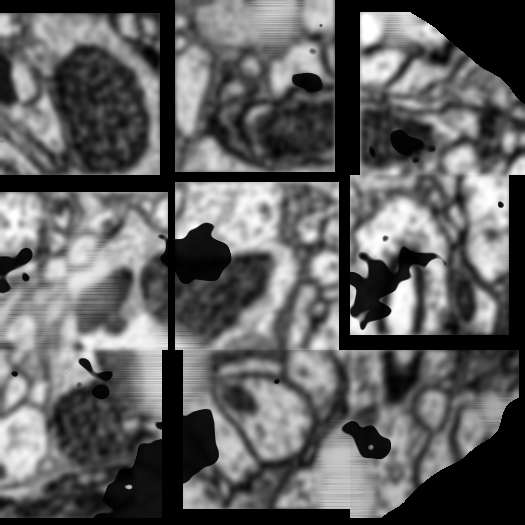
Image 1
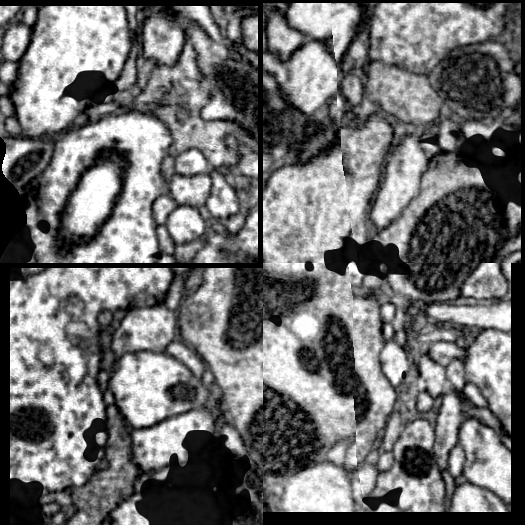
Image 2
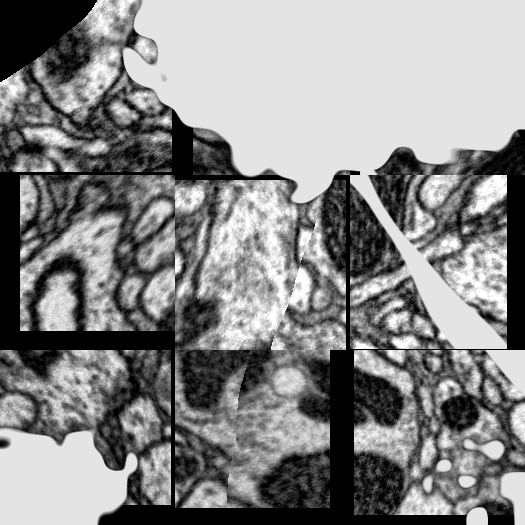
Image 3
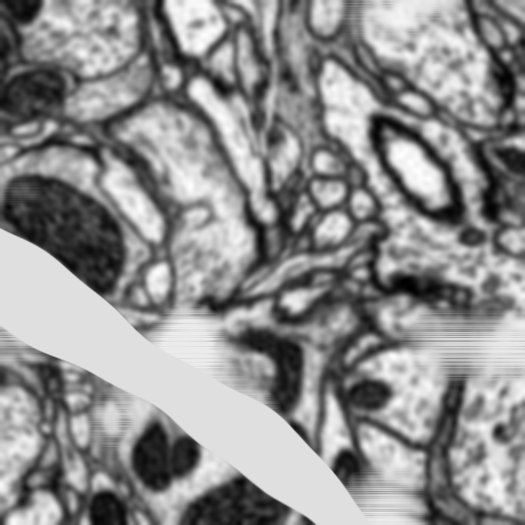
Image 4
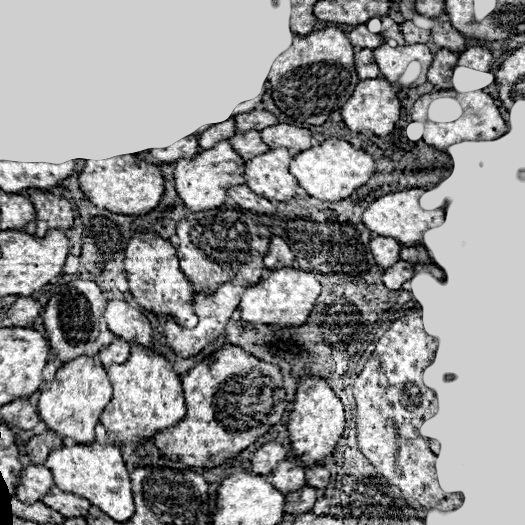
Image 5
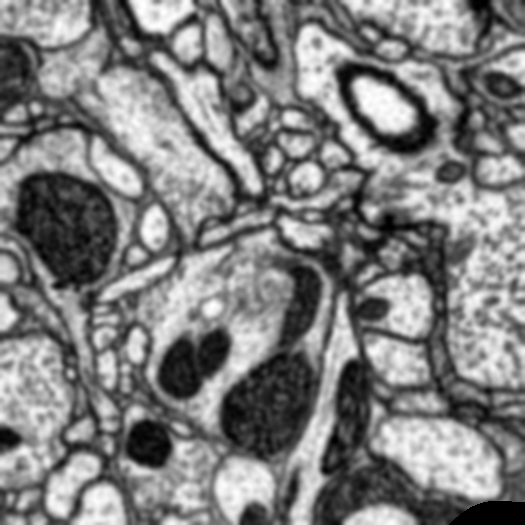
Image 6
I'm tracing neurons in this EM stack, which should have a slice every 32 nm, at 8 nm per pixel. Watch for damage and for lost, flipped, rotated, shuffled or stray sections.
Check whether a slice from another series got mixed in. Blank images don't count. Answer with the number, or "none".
5

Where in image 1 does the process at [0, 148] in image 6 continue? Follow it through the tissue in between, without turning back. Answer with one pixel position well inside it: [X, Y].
[126, 23]

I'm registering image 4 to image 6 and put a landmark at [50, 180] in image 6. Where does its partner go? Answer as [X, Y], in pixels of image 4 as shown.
[42, 184]

